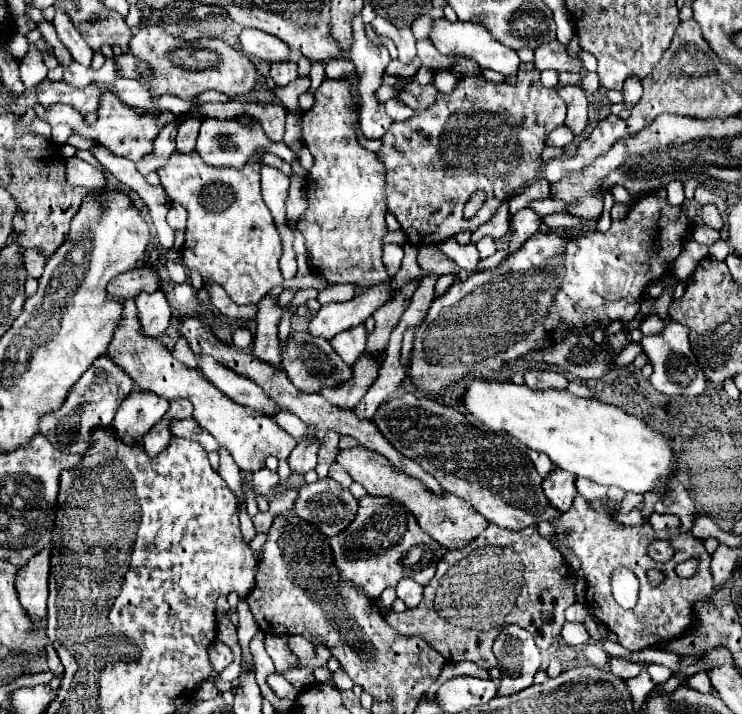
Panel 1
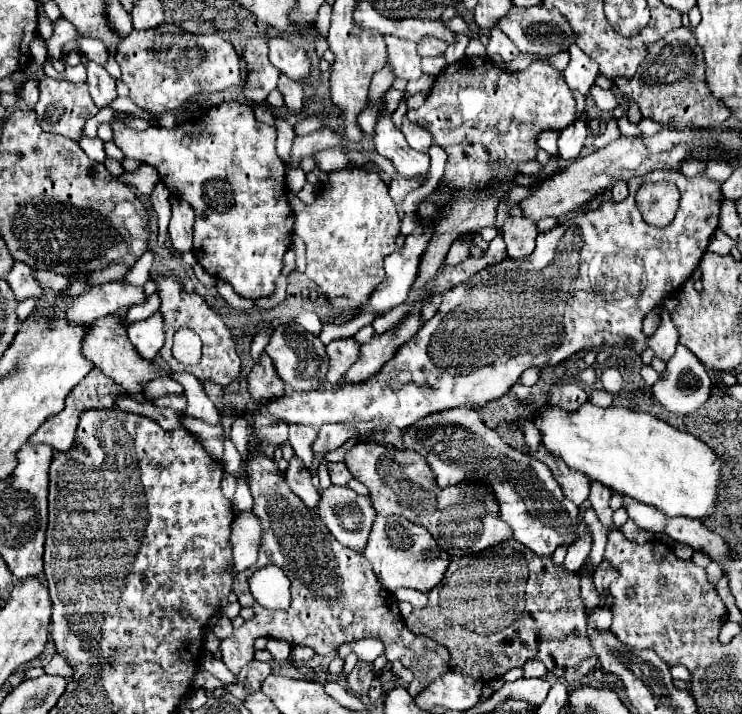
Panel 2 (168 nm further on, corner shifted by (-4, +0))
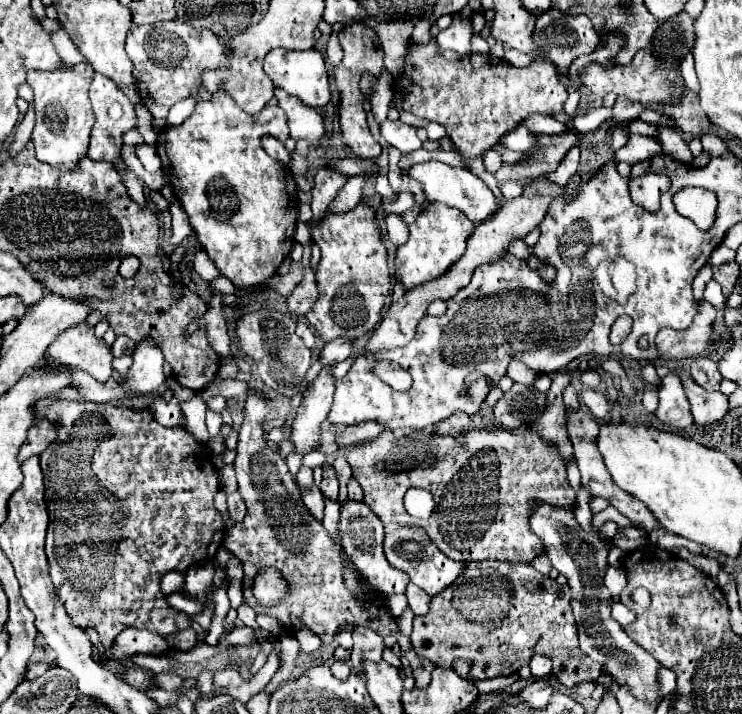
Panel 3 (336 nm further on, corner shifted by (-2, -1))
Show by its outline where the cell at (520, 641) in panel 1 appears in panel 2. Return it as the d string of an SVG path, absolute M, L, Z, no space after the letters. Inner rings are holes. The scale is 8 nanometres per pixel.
M538 659L526 661L526 665L522 669L524 669L524 677L546 677L546 673L548 673L548 669Z

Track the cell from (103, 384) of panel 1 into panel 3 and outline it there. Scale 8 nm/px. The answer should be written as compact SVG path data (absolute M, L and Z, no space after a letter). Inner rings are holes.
M42 418L28 430L28 438L20 448L18 462L24 462L34 454L42 454L54 440L56 440L56 424L50 422L48 418Z

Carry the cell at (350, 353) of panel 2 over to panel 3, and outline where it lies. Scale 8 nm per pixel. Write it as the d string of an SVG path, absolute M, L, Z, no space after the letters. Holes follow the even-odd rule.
M334 366L322 368L316 380L306 388L296 418L292 422L292 436L290 440L296 444L300 454L312 450L320 442L320 424L326 420L332 396L336 390L336 378L332 376Z

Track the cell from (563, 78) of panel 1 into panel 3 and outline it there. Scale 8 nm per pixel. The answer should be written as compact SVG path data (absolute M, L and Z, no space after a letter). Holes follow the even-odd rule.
M649 109L640 114L640 119L651 124L662 124L663 126L674 127L674 120L660 112Z

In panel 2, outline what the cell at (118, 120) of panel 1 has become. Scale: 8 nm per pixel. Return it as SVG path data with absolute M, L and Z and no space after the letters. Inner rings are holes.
M232 101L232 103L218 103L218 105L212 105L202 117L196 117L196 119L188 119L188 121L182 121L176 125L176 129L162 129L162 127L148 127L146 131L134 131L134 129L128 129L126 125L120 125L120 123L114 123L114 141L120 145L120 149L124 151L124 155L128 159L136 159L136 161L142 161L142 163L148 163L148 165L154 165L160 173L160 179L164 181L164 185L172 191L172 195L176 197L182 197L184 201L188 201L196 213L196 221L194 221L194 255L198 259L198 263L210 273L214 275L216 279L222 279L222 281L228 281L234 291L240 295L240 297L246 297L246 299L260 299L260 297L268 297L274 293L274 281L276 277L280 275L282 271L282 255L290 249L290 237L292 237L292 225L294 225L294 213L288 205L288 187L284 183L284 171L286 171L286 165L282 163L282 159L276 155L276 129L274 127L268 127L260 121L256 121L254 117L254 111L252 107L244 105L244 103L238 103L238 101Z

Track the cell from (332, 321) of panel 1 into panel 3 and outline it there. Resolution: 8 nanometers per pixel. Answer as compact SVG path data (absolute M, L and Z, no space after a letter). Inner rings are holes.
M432 202L418 218L410 224L410 238L406 244L396 248L396 282L406 290L424 284L428 280L438 278L446 272L466 250L466 240L472 234L472 222L468 222L466 214L456 208L444 206L440 202Z

